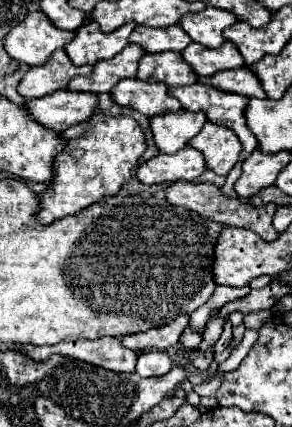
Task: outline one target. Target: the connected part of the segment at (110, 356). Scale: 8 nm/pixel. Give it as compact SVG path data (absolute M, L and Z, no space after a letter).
M102 337L98 341L86 341L86 339L62 341L58 345L44 345L44 347L24 347L22 353L40 361L58 353L72 359L82 359L86 363L104 369L112 369L116 373L132 373L138 359L138 353L126 349L116 337Z

